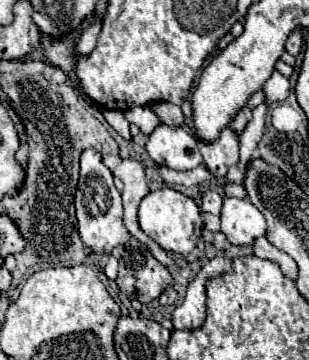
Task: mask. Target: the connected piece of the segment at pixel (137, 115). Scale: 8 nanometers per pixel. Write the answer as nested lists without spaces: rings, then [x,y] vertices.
[[[131,107],[125,111],[125,117],[129,123],[137,123],[145,135],[149,135],[159,125],[157,115],[149,107]]]

